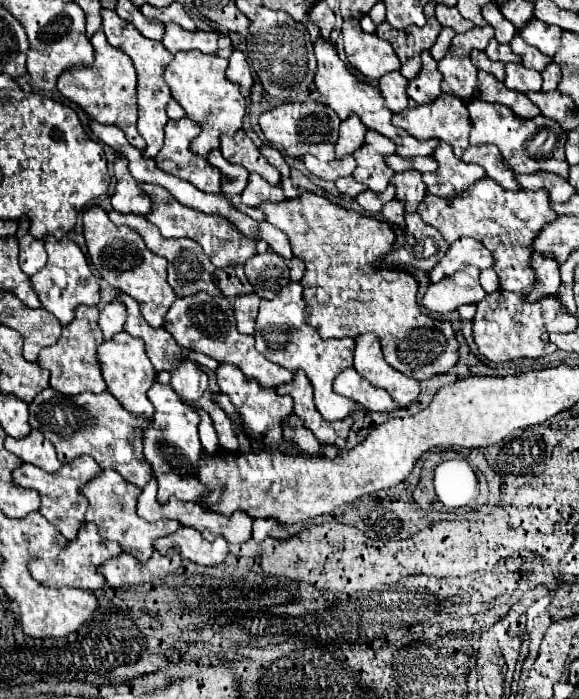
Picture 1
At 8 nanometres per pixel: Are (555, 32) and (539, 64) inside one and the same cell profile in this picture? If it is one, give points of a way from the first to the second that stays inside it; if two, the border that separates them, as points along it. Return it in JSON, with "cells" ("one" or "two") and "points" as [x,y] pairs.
{"cells":"two","points":[[518,31],[527,44],[536,46],[545,56],[552,59]]}

